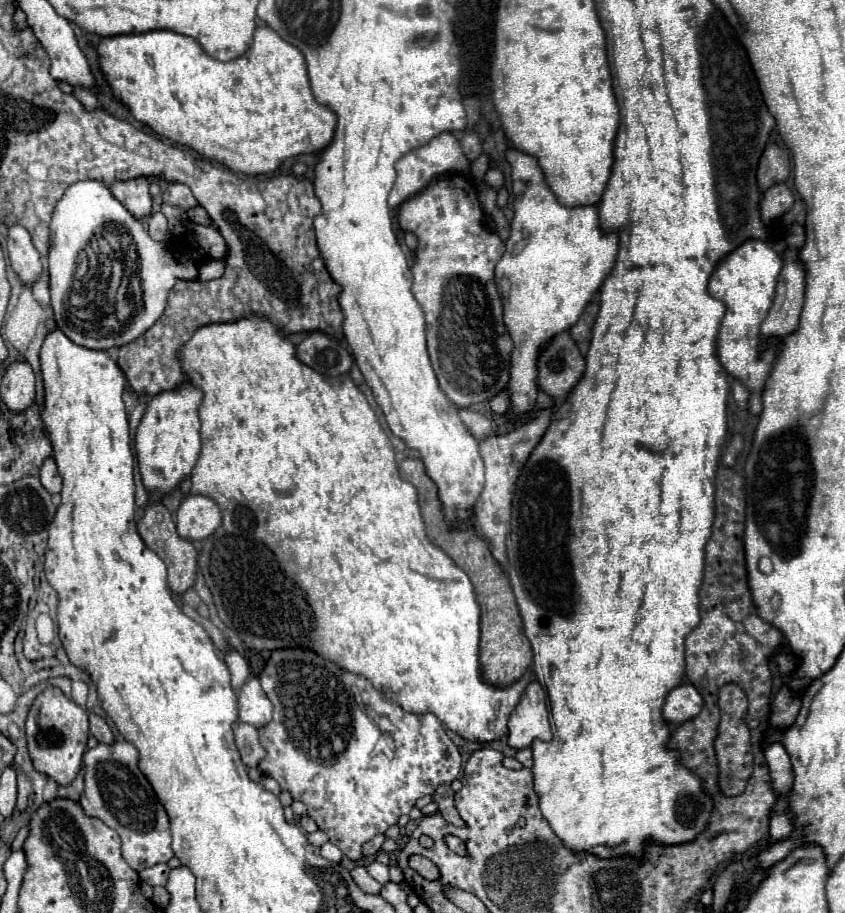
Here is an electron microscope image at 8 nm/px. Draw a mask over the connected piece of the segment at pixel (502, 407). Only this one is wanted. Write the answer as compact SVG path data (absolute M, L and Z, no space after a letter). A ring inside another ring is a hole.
M508 390L496 394L496 396L488 402L488 406L490 406L490 410L496 412L496 414L508 414L508 412L510 412L510 406L512 406L512 404L510 404L510 396L508 396Z

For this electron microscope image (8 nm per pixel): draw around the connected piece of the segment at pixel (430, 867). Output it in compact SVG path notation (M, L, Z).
M410 856L410 868L428 880L438 878L438 868L432 862L428 862L424 856Z

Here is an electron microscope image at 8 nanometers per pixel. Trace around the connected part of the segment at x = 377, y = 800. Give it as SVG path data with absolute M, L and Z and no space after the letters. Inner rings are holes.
M300 648L274 650L260 674L260 682L262 690L274 704L274 716L266 726L258 728L260 744L266 750L258 768L274 778L282 790L290 792L294 800L302 800L308 816L350 860L360 860L362 844L376 834L384 834L388 826L398 824L398 818L408 814L420 796L434 794L440 784L450 784L460 774L460 752L434 714L418 716L404 712L382 692L372 686L366 688L368 682L364 678L338 668L316 652ZM354 688L364 688L360 692L362 700L356 698Z

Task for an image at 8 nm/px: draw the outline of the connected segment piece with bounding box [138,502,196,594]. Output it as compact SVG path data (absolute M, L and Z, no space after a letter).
M150 502L144 506L144 516L138 520L138 532L146 542L146 546L154 550L160 556L160 560L164 560L164 564L168 566L170 590L176 594L184 594L188 588L192 588L196 578L196 548L192 546L190 540L178 536L176 524L162 502Z

